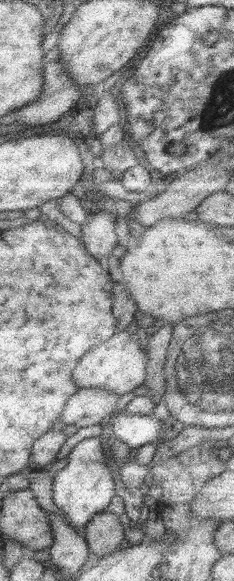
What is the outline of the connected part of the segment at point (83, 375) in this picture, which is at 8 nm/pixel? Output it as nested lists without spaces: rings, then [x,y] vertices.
[[[115,332],[101,346],[91,348],[73,368],[71,378],[77,389],[100,388],[113,394],[122,395],[141,386],[145,378],[147,357],[139,348],[135,335],[125,332]]]

